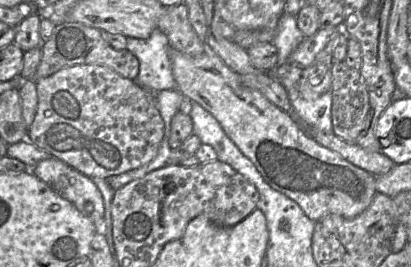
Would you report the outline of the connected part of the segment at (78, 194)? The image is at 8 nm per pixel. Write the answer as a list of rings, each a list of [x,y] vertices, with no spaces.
[[[56,157],[40,161],[31,171],[61,197],[70,201],[79,212],[88,217],[96,225],[97,232],[97,224],[103,219],[105,208],[103,196],[91,178]]]

